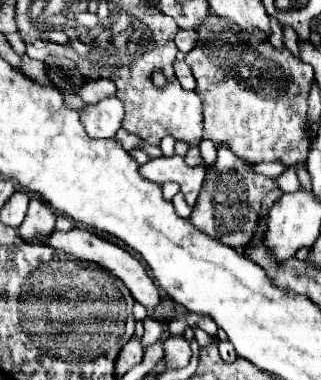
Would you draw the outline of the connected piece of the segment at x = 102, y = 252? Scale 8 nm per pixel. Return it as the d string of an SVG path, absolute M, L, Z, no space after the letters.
M74 227L74 229L68 231L68 233L54 231L54 233L48 237L46 245L54 247L54 249L58 249L58 251L70 253L70 255L74 255L74 257L78 257L78 259L92 261L92 263L98 263L98 265L110 269L112 273L116 273L116 277L120 277L120 279L124 281L124 285L130 289L132 297L134 297L140 305L144 305L148 311L152 311L152 309L160 303L160 299L162 299L160 289L154 285L154 281L148 277L148 273L146 273L146 269L142 267L142 263L140 263L130 251L126 251L126 249L122 249L122 247L118 247L118 245L114 245L114 243L110 243L110 241L106 241L106 239L102 239L102 237L98 237L98 235L90 233L90 231L86 231L86 229Z

